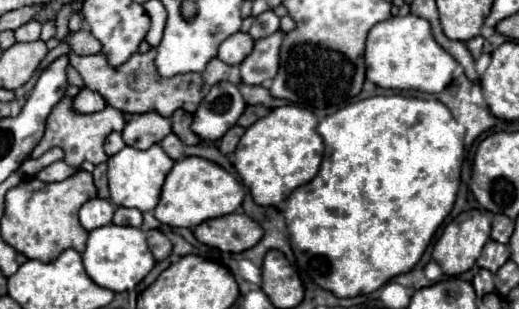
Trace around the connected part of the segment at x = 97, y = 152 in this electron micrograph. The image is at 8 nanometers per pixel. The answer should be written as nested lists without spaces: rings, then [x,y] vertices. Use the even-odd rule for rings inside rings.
[[[64,97],[54,109],[52,113],[48,115],[48,121],[46,121],[46,133],[44,137],[40,139],[40,143],[36,145],[36,149],[32,151],[32,157],[38,159],[42,157],[48,149],[52,147],[60,147],[64,151],[64,161],[78,169],[84,161],[90,161],[94,165],[100,165],[104,161],[108,161],[108,155],[104,153],[102,145],[104,145],[104,139],[112,133],[112,131],[122,131],[126,125],[124,121],[124,115],[114,109],[114,107],[106,107],[98,113],[92,113],[92,115],[76,115],[72,109],[70,109],[70,99]]]

